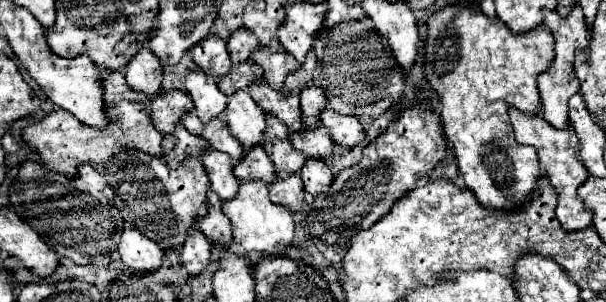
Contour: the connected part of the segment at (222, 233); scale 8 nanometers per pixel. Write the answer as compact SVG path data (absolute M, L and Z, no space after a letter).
M211 191L207 199L207 215L197 217L195 225L203 231L211 241L221 241L223 245L231 243L231 223L221 211L221 199Z

